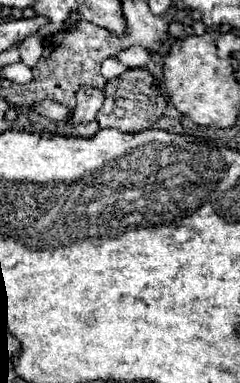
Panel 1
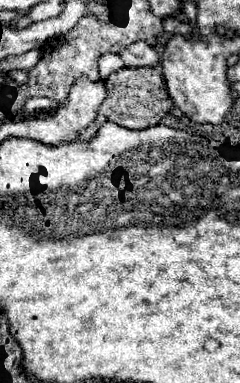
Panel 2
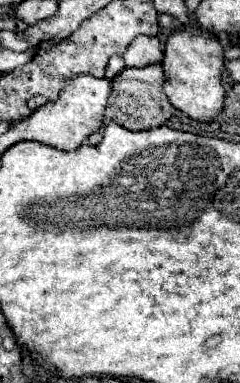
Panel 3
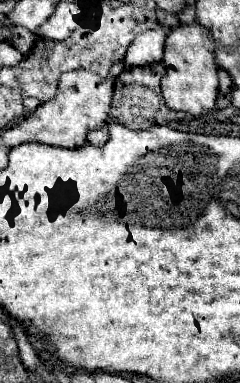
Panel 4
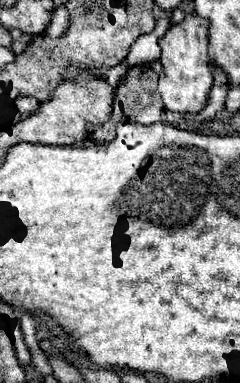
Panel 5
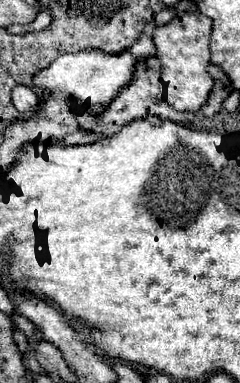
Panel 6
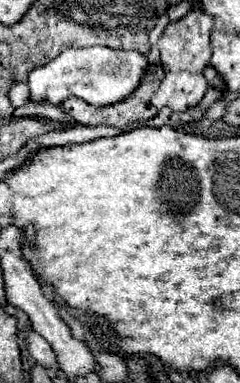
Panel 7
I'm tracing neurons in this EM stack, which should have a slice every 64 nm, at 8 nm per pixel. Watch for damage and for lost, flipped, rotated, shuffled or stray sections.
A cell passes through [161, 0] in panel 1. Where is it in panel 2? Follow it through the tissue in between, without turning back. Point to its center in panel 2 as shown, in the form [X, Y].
[164, 2]

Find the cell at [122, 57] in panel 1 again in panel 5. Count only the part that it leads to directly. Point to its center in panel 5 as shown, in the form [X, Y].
[148, 50]

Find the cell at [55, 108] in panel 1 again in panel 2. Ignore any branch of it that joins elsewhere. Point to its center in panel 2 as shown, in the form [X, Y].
[35, 105]

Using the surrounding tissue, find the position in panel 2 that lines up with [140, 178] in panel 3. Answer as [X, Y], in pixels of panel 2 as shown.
[139, 174]

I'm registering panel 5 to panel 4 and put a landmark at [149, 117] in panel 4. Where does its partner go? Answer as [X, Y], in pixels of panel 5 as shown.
[149, 114]

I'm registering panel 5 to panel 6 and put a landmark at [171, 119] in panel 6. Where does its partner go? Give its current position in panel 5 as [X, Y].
[166, 122]

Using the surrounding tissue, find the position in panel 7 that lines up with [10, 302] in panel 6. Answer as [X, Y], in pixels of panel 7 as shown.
[9, 300]

